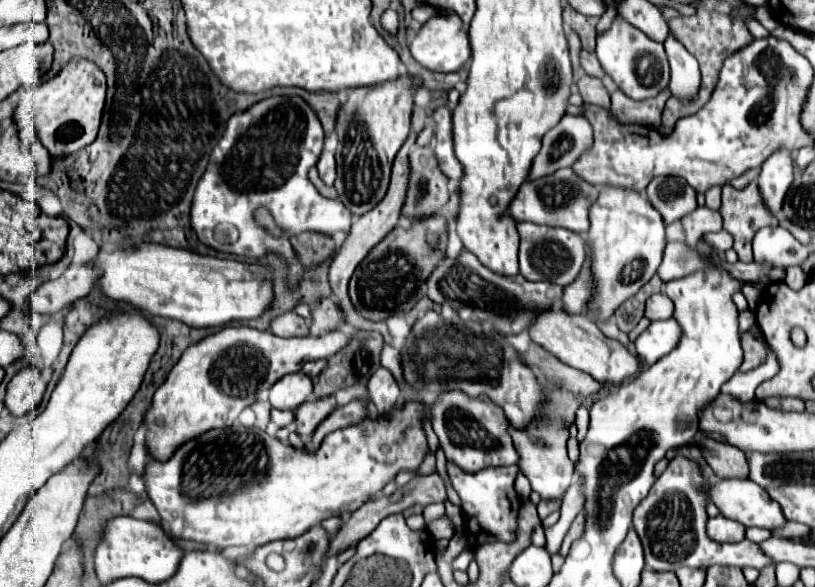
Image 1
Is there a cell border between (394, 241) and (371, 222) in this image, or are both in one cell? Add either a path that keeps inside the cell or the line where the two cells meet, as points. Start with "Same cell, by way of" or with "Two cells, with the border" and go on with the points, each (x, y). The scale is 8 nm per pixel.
Two cells, with the border (358, 312), (355, 310), (349, 296), (351, 276), (354, 274), (356, 267), (362, 262), (362, 259), (366, 258), (370, 249), (384, 239), (401, 222)

